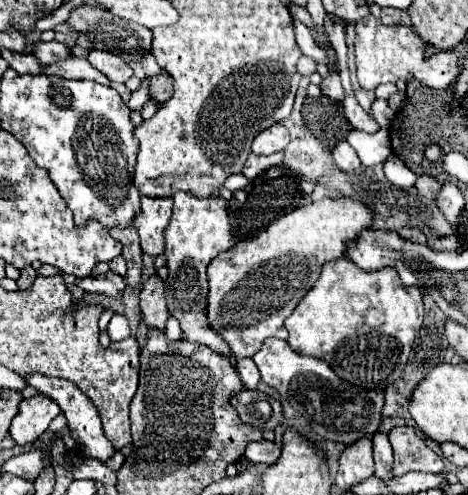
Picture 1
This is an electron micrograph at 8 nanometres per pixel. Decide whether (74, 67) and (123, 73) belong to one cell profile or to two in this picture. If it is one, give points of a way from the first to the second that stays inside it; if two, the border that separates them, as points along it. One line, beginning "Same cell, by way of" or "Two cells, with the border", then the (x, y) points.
Two cells, with the border (88, 58), (88, 61), (96, 69), (98, 69), (98, 71), (101, 71), (104, 75), (106, 75), (106, 77), (111, 82)

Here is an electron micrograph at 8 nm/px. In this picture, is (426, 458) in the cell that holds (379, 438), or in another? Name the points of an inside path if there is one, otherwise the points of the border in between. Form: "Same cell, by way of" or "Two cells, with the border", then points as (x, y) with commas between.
Two cells, with the border (387, 433), (389, 435), (389, 440), (393, 449), (392, 473), (395, 476)

